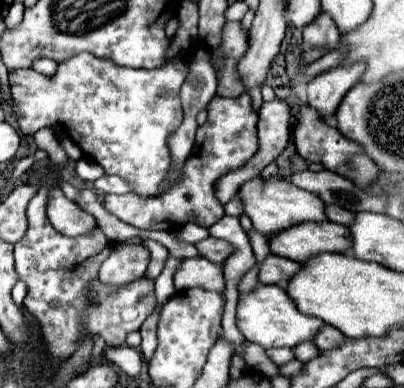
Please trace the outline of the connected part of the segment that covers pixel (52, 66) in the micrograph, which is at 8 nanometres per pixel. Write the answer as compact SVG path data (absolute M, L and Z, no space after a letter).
M39 59L39 61L35 61L33 69L35 69L37 73L41 73L41 75L53 77L53 75L55 75L55 71L57 71L57 63L55 63L55 61L51 61L51 59Z

